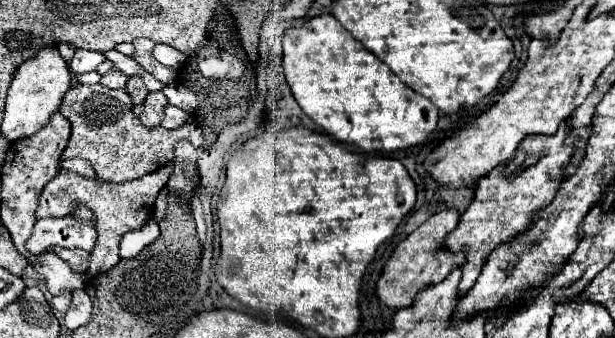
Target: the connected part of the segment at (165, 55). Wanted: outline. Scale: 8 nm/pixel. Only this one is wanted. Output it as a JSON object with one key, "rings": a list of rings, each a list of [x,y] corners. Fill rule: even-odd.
{"rings":[[[155,45],[153,49],[153,57],[161,63],[161,65],[167,65],[171,69],[179,69],[183,63],[185,63],[185,55],[181,51],[177,51],[175,47],[169,47],[169,45]]]}

